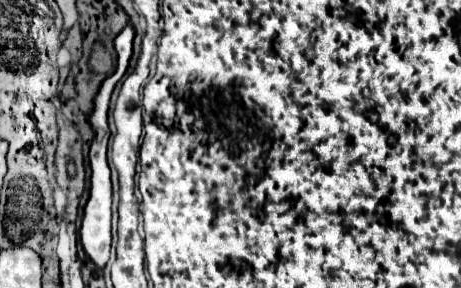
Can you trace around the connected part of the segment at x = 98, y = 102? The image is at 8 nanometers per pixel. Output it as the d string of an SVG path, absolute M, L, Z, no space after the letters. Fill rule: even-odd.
M125 26L119 36L113 40L113 46L117 50L117 70L103 80L103 84L99 86L99 92L93 100L93 110L89 114L89 124L95 132L93 140L91 140L91 150L89 150L89 164L91 164L91 188L89 188L89 200L83 208L83 224L81 224L81 244L85 254L95 262L95 266L105 268L109 256L111 256L111 170L107 164L107 146L109 146L109 124L107 124L107 110L109 110L109 100L113 94L115 84L123 78L123 74L127 72L129 66L129 58L131 58L131 42L133 42L133 28Z

